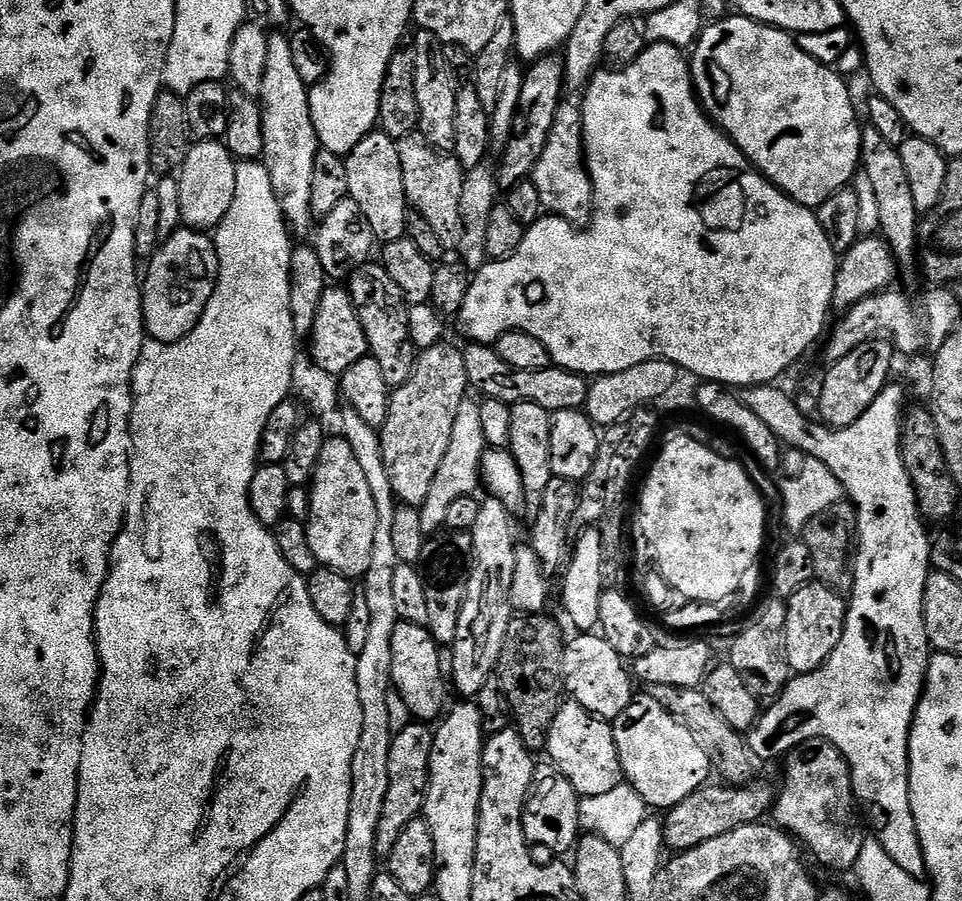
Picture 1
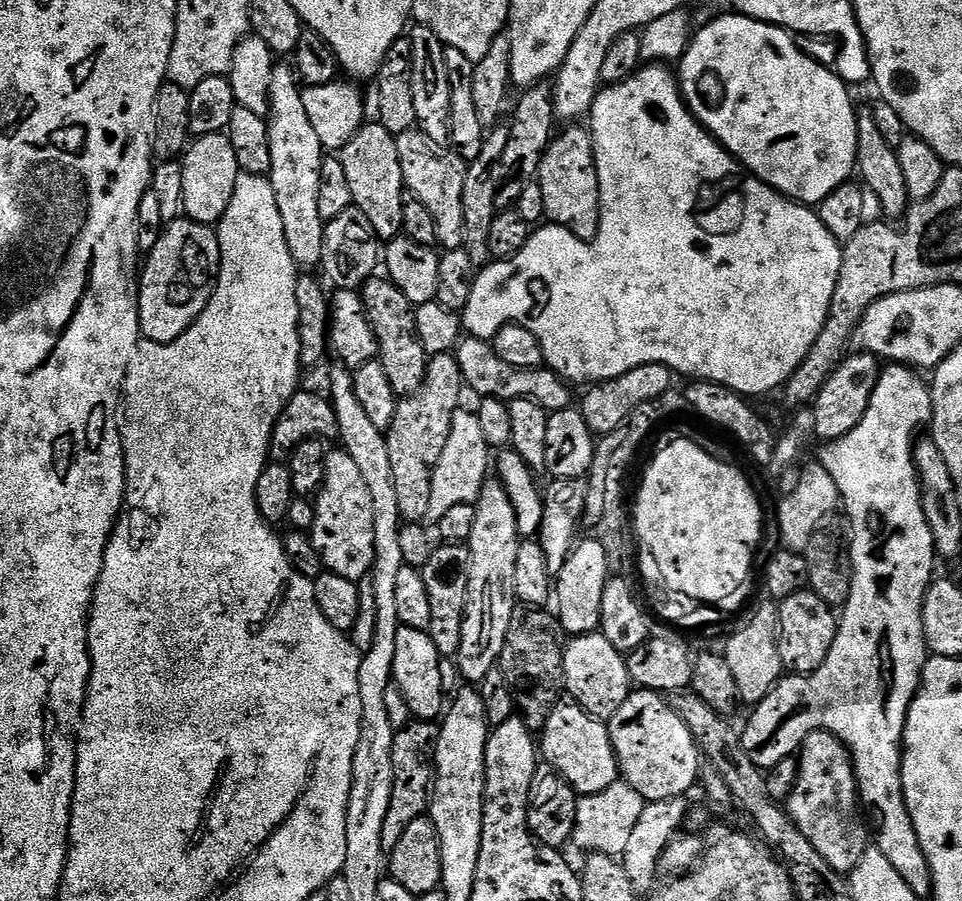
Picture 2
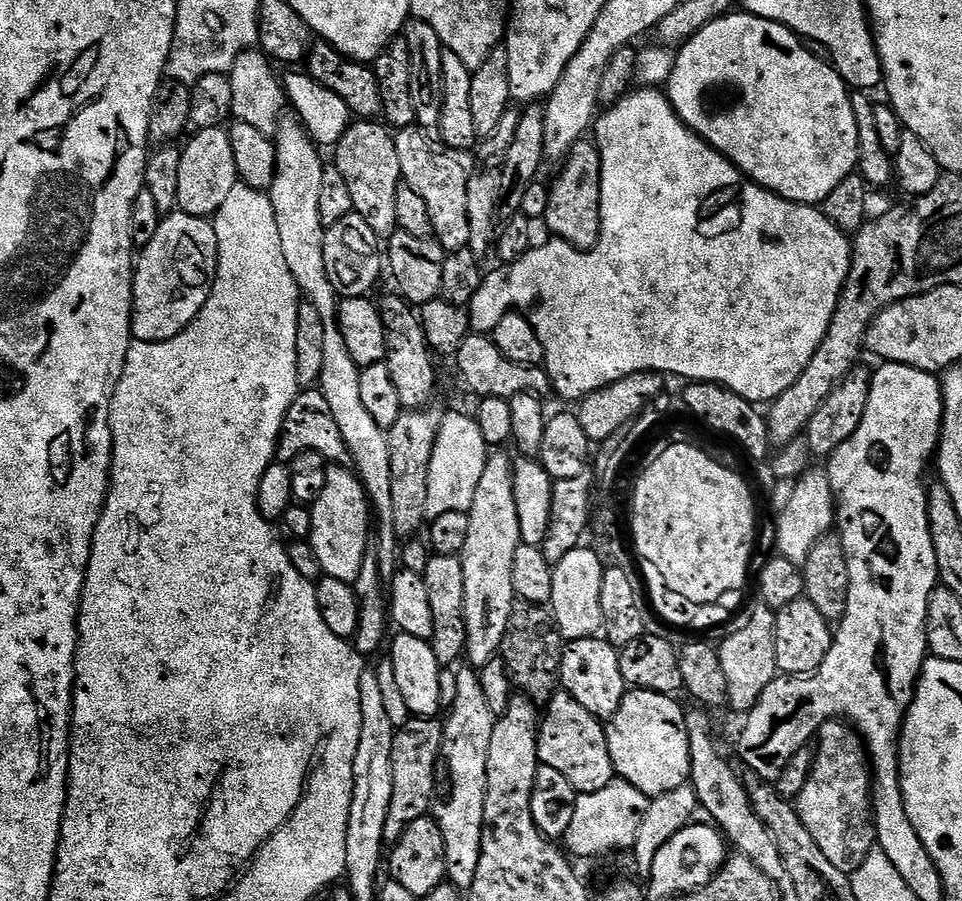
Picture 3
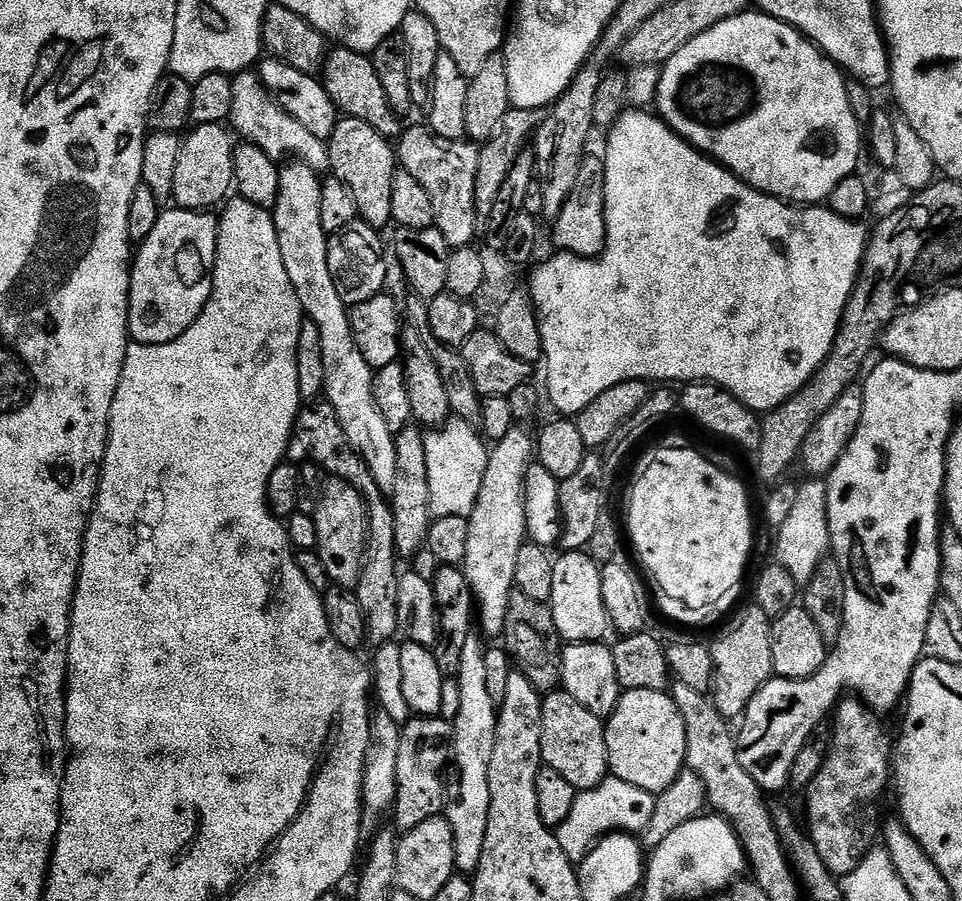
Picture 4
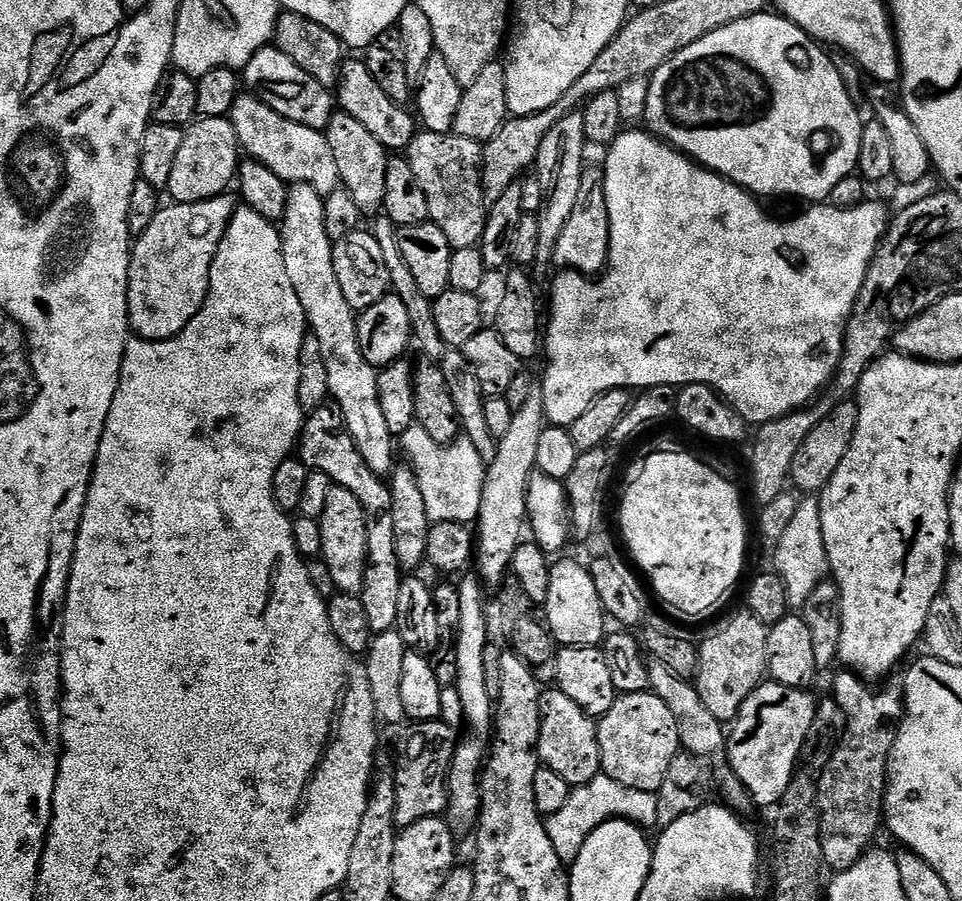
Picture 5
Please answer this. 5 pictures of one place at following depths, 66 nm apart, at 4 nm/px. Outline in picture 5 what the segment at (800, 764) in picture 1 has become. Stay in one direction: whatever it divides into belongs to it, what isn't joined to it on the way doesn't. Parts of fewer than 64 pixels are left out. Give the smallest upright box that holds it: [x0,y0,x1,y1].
[816,670,904,873]

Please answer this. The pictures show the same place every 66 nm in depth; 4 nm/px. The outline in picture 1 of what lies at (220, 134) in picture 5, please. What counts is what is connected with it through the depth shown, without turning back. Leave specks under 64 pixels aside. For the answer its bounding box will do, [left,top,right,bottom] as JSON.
[178,140,237,233]

